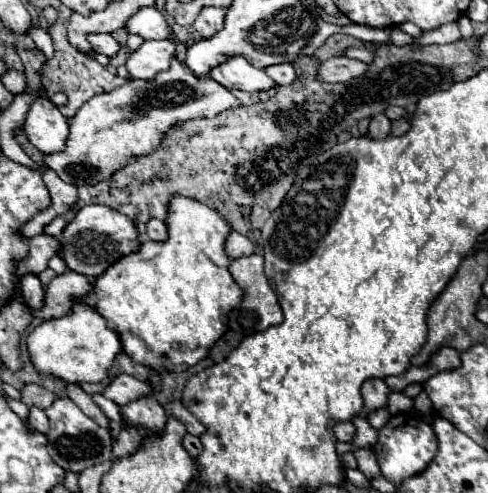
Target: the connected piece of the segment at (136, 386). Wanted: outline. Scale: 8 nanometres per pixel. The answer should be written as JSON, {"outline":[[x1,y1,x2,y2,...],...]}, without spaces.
{"outline":[[120,374,112,380,112,384,102,392,108,400,116,402,118,406,124,406,128,402,134,402,142,396,150,396,152,386,148,382,140,382,134,376,128,374]]}

